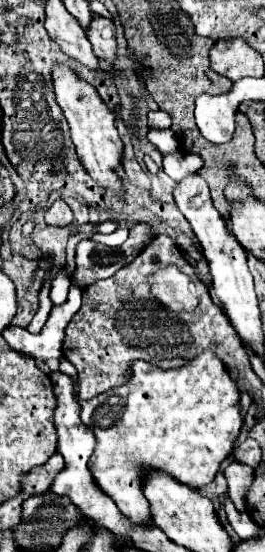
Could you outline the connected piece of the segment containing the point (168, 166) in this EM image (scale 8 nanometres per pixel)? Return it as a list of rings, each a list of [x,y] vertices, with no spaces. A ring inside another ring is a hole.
[[[167,153],[163,155],[163,169],[173,181],[181,181],[183,177],[199,171],[203,167],[203,159],[197,153]]]

